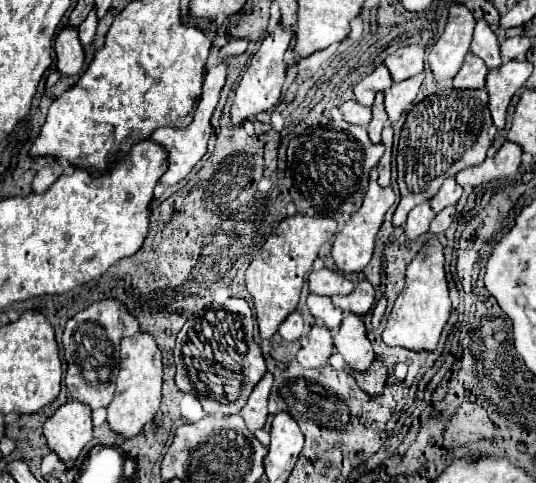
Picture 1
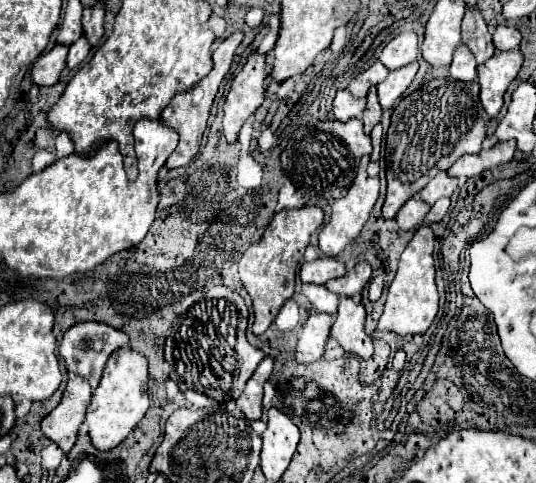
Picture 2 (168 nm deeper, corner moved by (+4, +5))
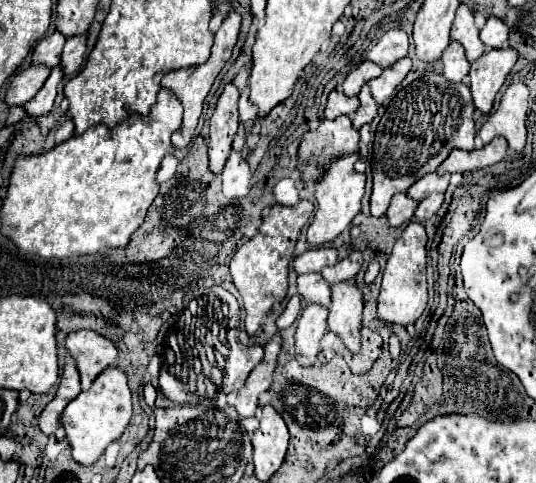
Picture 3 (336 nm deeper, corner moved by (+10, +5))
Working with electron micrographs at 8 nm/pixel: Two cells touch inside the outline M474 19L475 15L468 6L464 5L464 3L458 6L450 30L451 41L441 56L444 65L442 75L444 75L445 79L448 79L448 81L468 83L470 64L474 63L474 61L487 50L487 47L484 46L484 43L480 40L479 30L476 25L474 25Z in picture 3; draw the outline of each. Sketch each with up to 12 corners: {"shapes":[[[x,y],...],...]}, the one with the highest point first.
{"shapes":[[[458,6],[450,30],[469,63],[487,50],[474,25],[473,11]],[[451,40],[443,51],[442,75],[468,83],[470,64],[461,43]]]}

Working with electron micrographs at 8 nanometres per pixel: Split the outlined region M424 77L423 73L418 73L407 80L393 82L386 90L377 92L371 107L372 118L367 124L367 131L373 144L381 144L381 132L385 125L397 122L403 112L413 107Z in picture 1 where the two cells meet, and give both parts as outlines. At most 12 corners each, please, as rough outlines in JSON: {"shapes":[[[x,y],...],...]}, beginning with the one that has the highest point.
{"shapes":[[[418,73],[383,90],[389,124],[409,111],[421,91]],[[383,91],[371,107],[367,131],[373,144],[381,144],[381,132],[389,124]]]}

